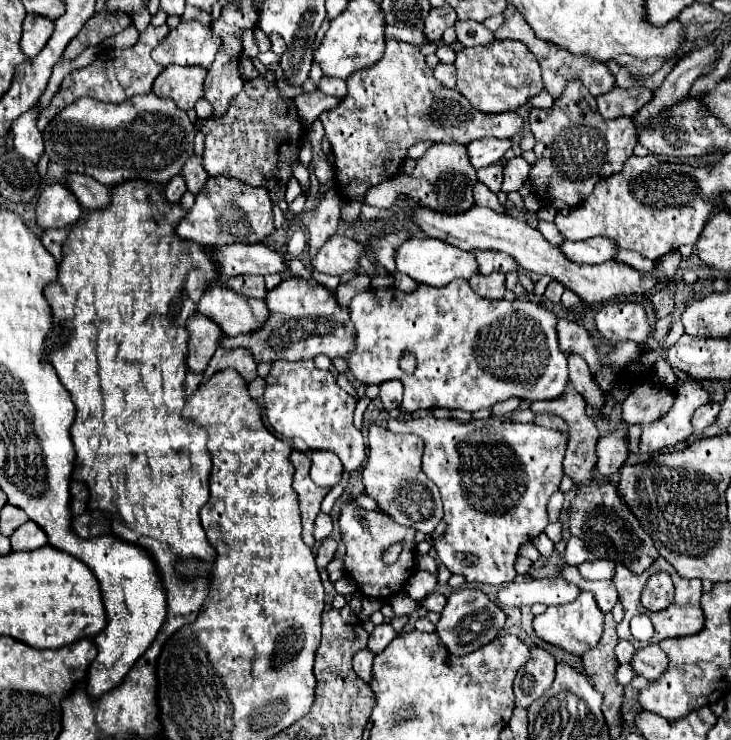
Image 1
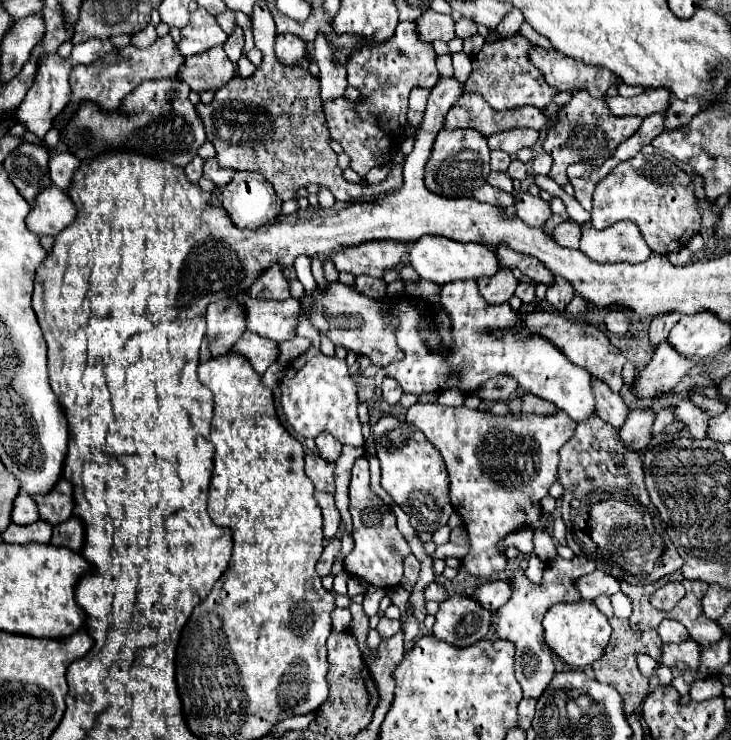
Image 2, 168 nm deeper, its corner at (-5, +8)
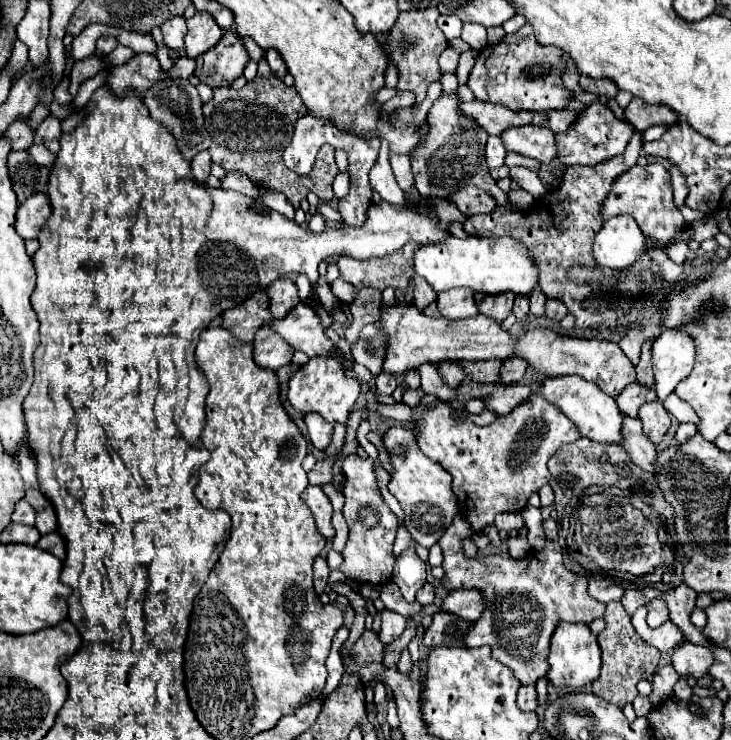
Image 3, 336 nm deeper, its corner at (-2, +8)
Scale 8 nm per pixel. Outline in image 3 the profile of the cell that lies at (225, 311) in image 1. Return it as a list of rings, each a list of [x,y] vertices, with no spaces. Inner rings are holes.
[[[308,303],[294,307],[284,319],[270,323],[272,331],[280,333],[294,349],[304,351],[308,357],[340,357],[342,367],[352,371],[352,361],[326,337],[320,317]],[[336,349],[336,351],[334,351]]]

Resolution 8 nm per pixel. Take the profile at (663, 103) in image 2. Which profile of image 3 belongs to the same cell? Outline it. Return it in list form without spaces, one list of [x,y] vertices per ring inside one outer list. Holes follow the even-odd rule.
[[[632,99],[630,105],[624,109],[624,115],[636,127],[636,131],[646,131],[648,127],[654,127],[654,125],[672,127],[678,121],[678,115],[672,113],[668,107],[648,105],[640,99]]]

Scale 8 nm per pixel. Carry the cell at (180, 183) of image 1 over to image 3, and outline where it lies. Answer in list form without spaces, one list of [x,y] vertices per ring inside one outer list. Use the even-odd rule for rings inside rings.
[[[202,151],[192,159],[192,175],[198,183],[206,183],[210,175],[210,153]]]

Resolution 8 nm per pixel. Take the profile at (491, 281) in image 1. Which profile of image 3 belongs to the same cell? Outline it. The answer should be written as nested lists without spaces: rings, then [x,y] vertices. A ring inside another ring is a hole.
[[[476,293],[474,295],[474,301],[476,301],[476,307],[482,315],[486,317],[492,317],[496,321],[504,321],[510,313],[512,313],[512,305],[514,305],[514,297],[512,293],[502,293],[502,295],[484,295],[484,293]]]

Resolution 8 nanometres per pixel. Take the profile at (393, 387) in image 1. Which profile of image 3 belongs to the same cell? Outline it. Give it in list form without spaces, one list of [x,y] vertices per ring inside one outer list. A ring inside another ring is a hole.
[[[380,373],[374,379],[374,387],[382,395],[392,395],[394,389],[396,389],[396,385],[398,385],[398,377],[396,375],[390,375],[390,373]]]

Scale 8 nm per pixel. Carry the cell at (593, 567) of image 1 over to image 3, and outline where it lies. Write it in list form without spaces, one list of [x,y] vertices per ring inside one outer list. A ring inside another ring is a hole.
[[[456,515],[452,525],[438,541],[444,555],[444,577],[440,583],[448,591],[464,587],[478,589],[486,601],[484,613],[478,621],[472,623],[472,629],[462,637],[462,643],[464,647],[490,645],[492,657],[508,665],[522,685],[536,683],[548,671],[550,637],[556,631],[556,625],[560,621],[590,625],[596,617],[604,615],[606,605],[588,595],[588,577],[574,575],[564,567],[562,549],[556,541],[546,539],[544,547],[530,549],[530,553],[522,559],[512,559],[506,555],[486,555],[472,559],[466,557],[462,549],[462,539],[468,535],[472,535],[472,527],[468,521],[464,521],[462,515]]]

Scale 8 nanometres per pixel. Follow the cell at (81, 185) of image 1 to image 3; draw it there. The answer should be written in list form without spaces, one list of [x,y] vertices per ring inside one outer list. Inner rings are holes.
[[[42,143],[30,145],[26,151],[30,153],[30,157],[32,157],[40,167],[48,167],[48,169],[52,169],[52,165],[54,165],[54,157],[56,157],[56,155],[50,153]]]

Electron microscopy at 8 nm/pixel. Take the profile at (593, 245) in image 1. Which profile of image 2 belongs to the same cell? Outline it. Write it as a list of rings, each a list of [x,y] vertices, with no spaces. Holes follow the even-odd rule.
[[[619,221],[601,231],[583,227],[581,251],[597,263],[641,263],[651,255],[651,249],[643,241],[637,225],[631,221]]]

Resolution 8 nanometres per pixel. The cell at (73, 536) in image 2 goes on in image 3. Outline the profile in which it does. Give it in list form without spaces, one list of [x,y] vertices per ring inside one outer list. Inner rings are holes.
[[[50,533],[50,535],[40,537],[40,541],[36,543],[36,547],[38,547],[38,549],[42,549],[42,551],[52,553],[52,555],[54,555],[54,557],[58,557],[60,561],[64,561],[64,557],[66,557],[64,539],[62,539],[58,533]]]

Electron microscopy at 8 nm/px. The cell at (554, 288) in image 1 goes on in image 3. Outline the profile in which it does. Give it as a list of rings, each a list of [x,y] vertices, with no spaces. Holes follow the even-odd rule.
[[[548,299],[546,301],[546,317],[554,319],[554,321],[562,321],[566,317],[566,313],[568,311],[566,311],[562,301],[558,301],[558,299]]]

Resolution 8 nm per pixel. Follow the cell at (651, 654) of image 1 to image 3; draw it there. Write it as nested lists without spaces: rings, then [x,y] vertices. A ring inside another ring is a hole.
[[[684,643],[682,647],[676,647],[672,653],[672,665],[682,677],[694,677],[700,679],[708,673],[712,667],[714,653],[710,647]]]

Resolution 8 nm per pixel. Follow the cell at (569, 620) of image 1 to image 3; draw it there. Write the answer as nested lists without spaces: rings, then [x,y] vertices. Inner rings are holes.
[[[560,623],[556,633],[552,635],[548,661],[550,661],[550,671],[546,673],[546,679],[554,687],[580,689],[584,685],[590,685],[600,675],[600,665],[602,665],[596,635],[592,635],[590,627],[584,623]]]

